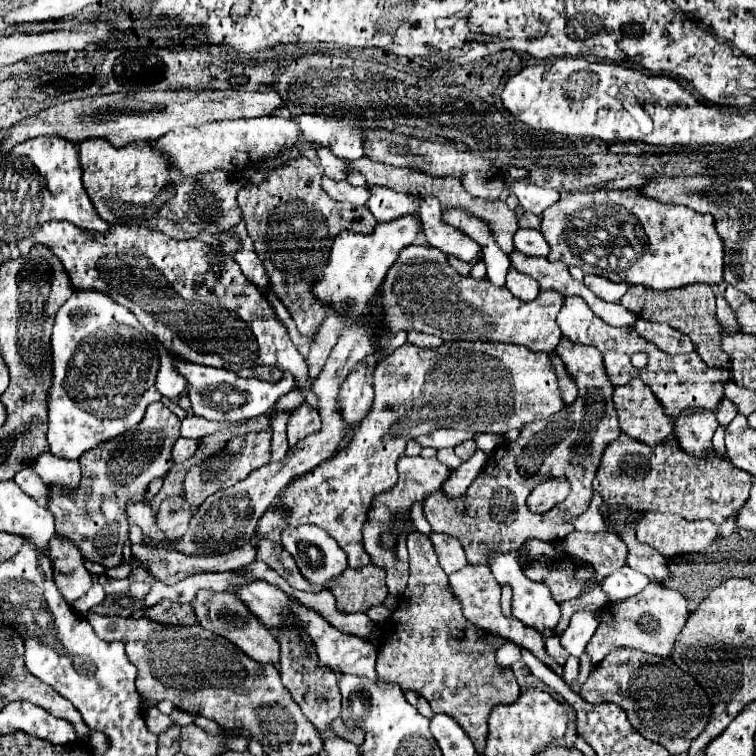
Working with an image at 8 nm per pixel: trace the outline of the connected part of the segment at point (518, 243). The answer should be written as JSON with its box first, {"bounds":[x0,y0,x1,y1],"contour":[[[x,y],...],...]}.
{"bounds":[513,227,549,257],"contour":[[[519,227],[513,237],[513,243],[515,243],[515,249],[525,255],[547,257],[547,253],[549,253],[549,245],[543,239],[541,231],[537,231],[537,229],[521,229]]]}

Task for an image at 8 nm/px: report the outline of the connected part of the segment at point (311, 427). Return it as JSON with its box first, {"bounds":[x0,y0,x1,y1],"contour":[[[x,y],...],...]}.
{"bounds":[287,403,321,447],"contour":[[[309,403],[299,405],[287,423],[287,439],[289,445],[293,447],[295,443],[299,443],[301,439],[305,439],[311,433],[317,433],[321,429],[321,417],[319,411],[315,407],[311,407]]]}

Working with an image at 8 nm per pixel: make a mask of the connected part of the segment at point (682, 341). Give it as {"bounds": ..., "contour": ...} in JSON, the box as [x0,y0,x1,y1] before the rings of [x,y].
{"bounds":[635,319,695,355],"contour":[[[637,319],[635,331],[637,331],[643,339],[655,343],[655,345],[657,345],[661,351],[665,351],[667,355],[681,355],[681,353],[691,353],[691,351],[695,351],[691,339],[689,339],[685,333],[681,333],[681,331],[669,327],[669,325],[651,323],[651,321],[645,321],[645,319]]]}

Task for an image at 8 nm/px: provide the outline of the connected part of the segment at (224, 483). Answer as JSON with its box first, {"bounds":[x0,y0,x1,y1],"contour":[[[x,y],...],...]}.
{"bounds":[183,427,273,507],"contour":[[[269,427],[267,431],[253,431],[253,433],[245,433],[245,435],[233,435],[225,447],[223,447],[223,457],[221,457],[221,451],[209,459],[205,459],[203,463],[199,465],[193,465],[185,479],[183,479],[183,495],[187,499],[187,503],[191,507],[199,507],[209,495],[213,495],[215,491],[219,489],[227,489],[227,487],[233,487],[235,483],[243,481],[251,471],[259,469],[261,465],[267,465],[271,461],[271,435],[273,435],[273,429]]]}

